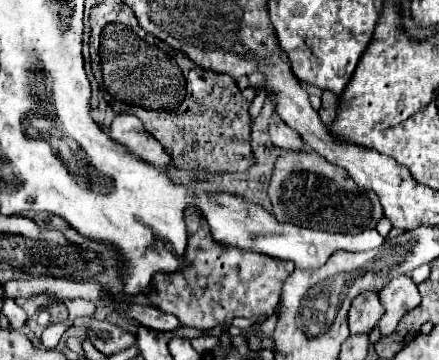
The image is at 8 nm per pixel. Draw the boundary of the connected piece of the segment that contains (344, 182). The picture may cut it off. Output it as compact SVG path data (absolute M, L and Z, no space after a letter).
M286 150L278 156L268 196L274 206L274 216L280 222L298 224L312 230L324 232L362 232L366 228L376 228L376 222L384 216L380 198L372 190L364 190L352 182L348 172L312 150Z

